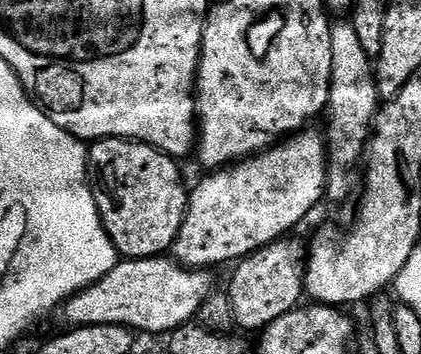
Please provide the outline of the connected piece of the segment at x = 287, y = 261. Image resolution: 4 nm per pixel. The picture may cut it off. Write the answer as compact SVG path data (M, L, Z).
M295 236L279 238L277 242L260 248L254 254L241 259L233 267L228 293L232 300L232 316L235 327L261 332L271 326L280 316L299 309L306 288L307 243Z

